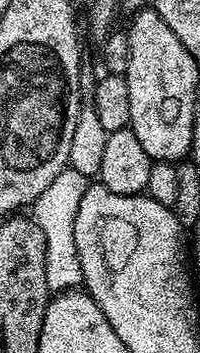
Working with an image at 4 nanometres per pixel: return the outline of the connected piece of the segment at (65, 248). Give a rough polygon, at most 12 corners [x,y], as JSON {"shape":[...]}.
{"shape":[[67,167],[35,199],[54,295],[82,285],[76,211],[88,177]]}

